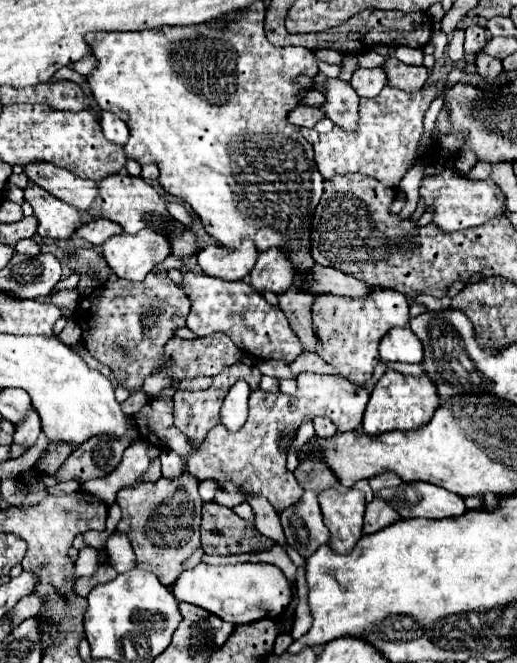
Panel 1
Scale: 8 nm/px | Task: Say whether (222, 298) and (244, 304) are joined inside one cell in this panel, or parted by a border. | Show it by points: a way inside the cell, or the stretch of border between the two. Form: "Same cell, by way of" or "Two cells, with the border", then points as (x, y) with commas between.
Same cell, by way of (229, 307)

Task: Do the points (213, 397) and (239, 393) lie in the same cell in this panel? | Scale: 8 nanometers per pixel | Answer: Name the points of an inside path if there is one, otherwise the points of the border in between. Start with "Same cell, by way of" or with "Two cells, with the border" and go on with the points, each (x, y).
Two cells, with the border (220, 422), (223, 401), (233, 383), (237, 382), (237, 379), (245, 379), (251, 386), (252, 391)

